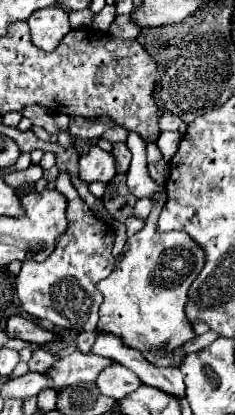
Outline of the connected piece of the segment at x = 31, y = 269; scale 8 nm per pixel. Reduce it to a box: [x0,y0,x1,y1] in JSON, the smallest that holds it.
[16,172,114,333]

